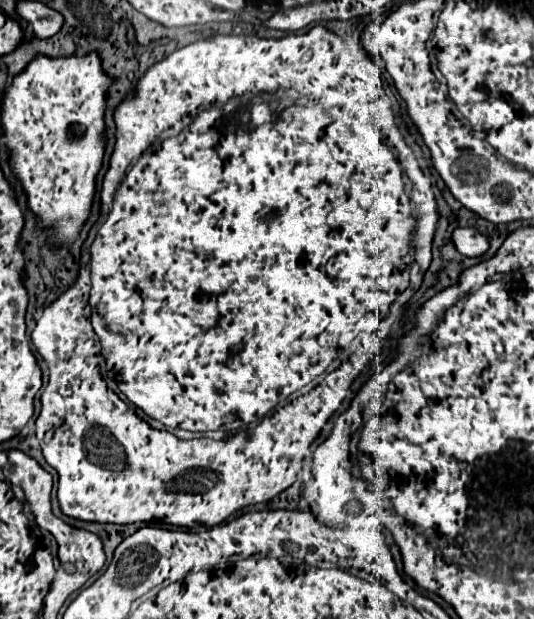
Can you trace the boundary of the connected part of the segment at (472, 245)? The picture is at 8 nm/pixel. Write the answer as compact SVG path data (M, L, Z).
M456 228L452 240L456 244L456 250L470 258L480 258L490 248L490 240L476 228Z

